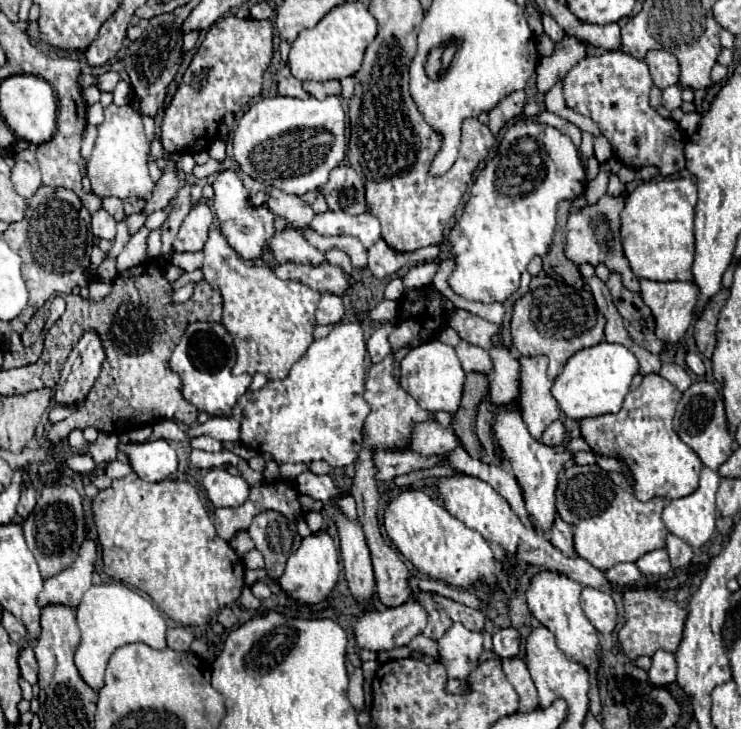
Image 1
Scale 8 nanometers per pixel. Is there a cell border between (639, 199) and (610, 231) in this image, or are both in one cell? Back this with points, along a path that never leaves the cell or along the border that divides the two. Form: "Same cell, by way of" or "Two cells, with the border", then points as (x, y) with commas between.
Two cells, with the border (628, 195), (624, 209), (620, 214), (620, 236), (624, 254), (630, 261), (630, 268), (632, 268), (634, 276), (639, 279)

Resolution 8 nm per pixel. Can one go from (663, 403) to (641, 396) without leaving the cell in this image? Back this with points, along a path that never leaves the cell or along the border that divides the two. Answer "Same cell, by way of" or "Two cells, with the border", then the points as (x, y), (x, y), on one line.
Same cell, by way of (654, 396)

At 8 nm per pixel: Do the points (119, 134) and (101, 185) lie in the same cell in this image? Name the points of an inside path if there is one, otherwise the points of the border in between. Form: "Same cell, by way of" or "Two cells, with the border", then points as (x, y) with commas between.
Same cell, by way of (118, 160)

